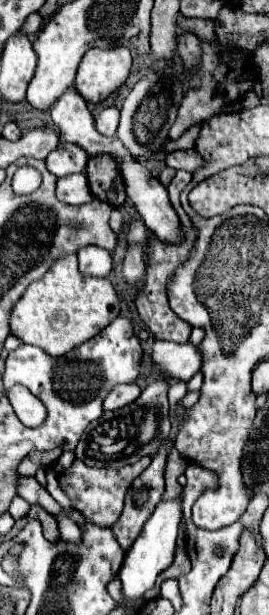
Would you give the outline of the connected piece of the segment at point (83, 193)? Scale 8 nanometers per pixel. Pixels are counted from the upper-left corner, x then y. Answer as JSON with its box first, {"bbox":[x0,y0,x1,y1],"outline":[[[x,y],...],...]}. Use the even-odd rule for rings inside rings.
{"bbox":[55,173,93,205],"outline":[[[75,173],[75,175],[67,175],[61,177],[57,181],[57,191],[55,191],[57,199],[69,205],[83,205],[93,201],[93,195],[87,187],[87,177],[85,173]]]}

